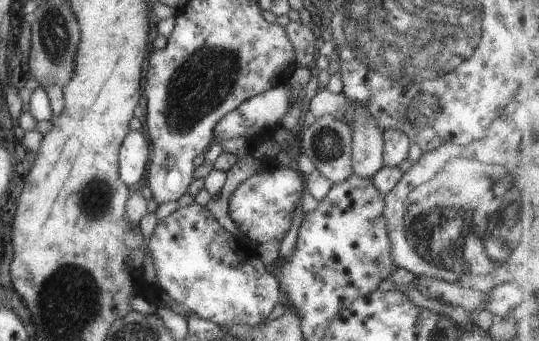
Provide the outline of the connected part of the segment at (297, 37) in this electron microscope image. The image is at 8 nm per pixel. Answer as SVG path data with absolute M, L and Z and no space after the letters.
M294 19L285 29L286 35L292 41L294 51L296 51L294 66L298 68L313 67L318 56L318 46L309 25Z

